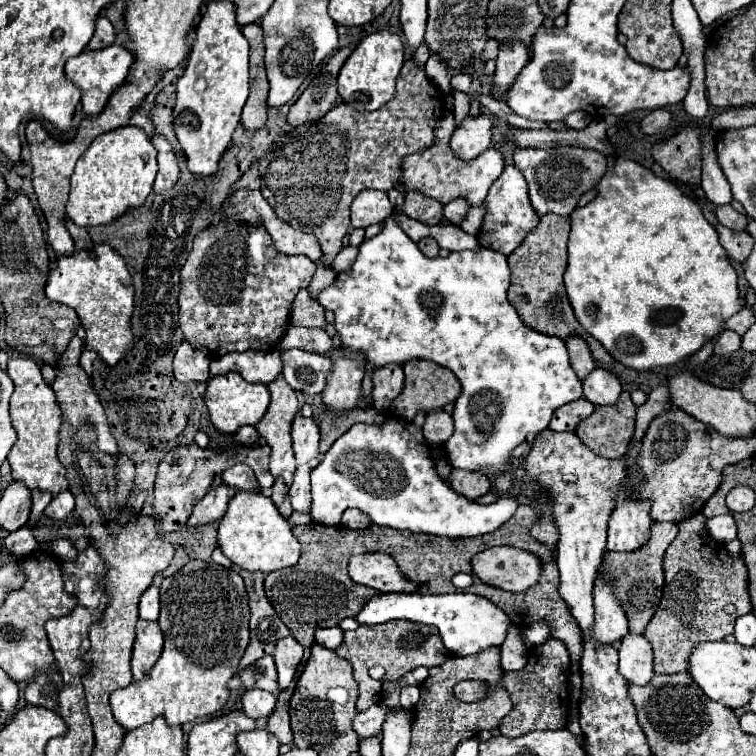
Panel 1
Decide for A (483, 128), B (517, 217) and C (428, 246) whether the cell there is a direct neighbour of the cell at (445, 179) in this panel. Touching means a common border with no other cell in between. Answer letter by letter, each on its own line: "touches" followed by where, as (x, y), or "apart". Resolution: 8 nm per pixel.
A: touches (457, 156)
B: touches (493, 182)
C: apart

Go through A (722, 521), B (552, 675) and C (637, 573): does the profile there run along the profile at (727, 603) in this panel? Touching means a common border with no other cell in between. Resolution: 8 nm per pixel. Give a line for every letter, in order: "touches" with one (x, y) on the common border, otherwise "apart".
A: touches (710, 534)
B: apart
C: touches (663, 578)

